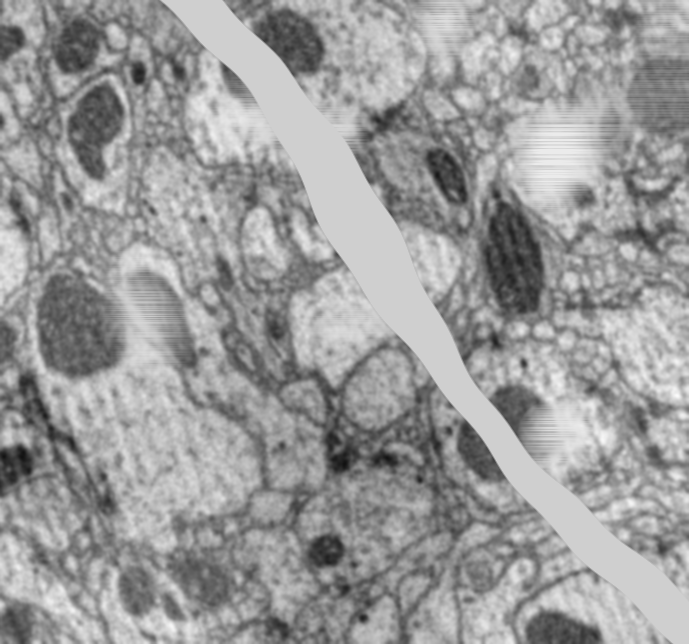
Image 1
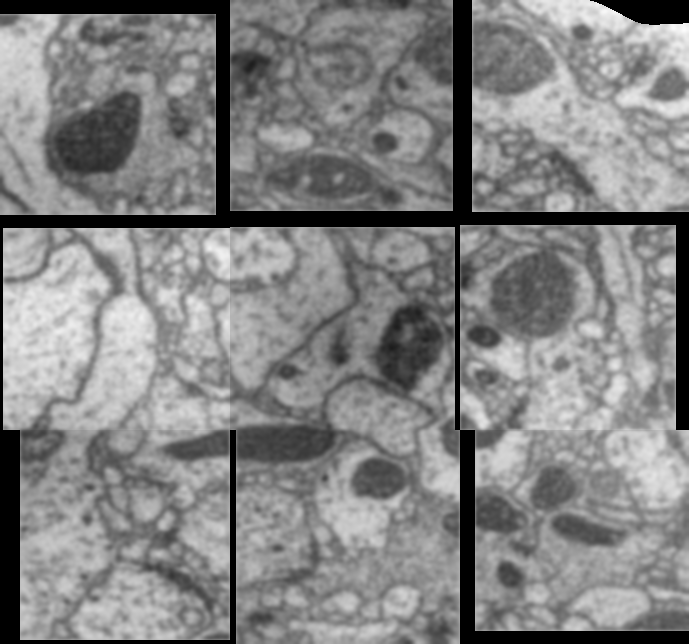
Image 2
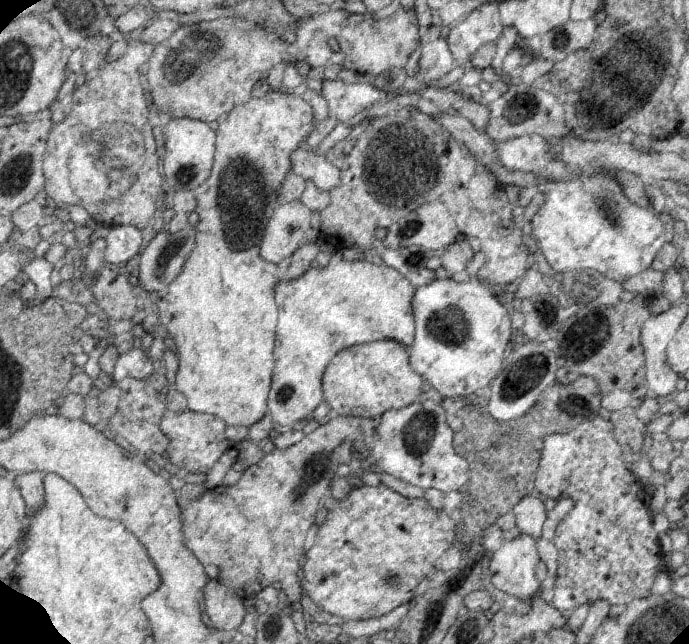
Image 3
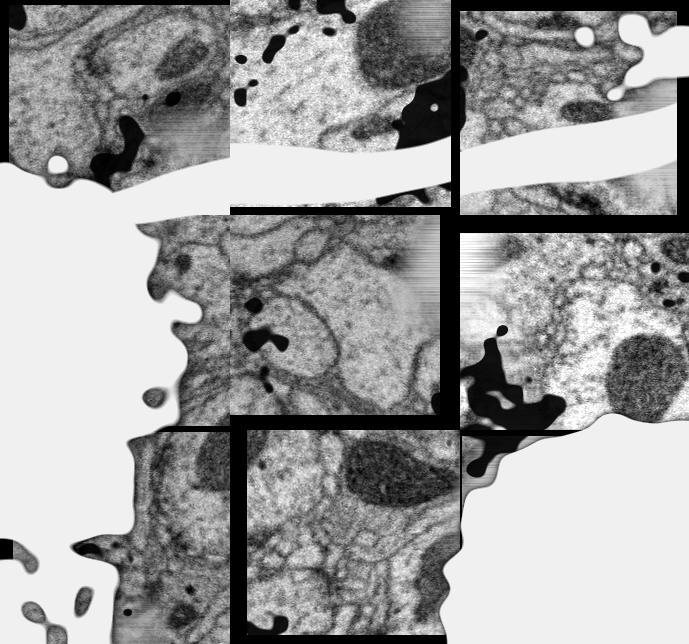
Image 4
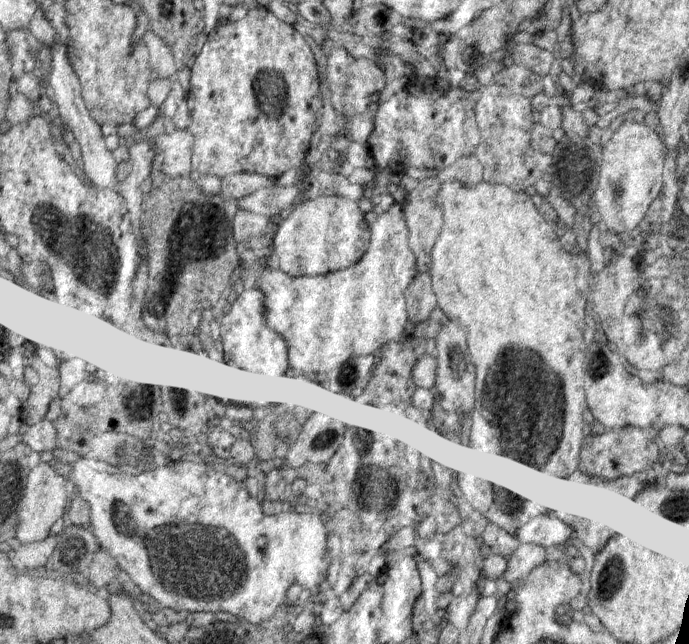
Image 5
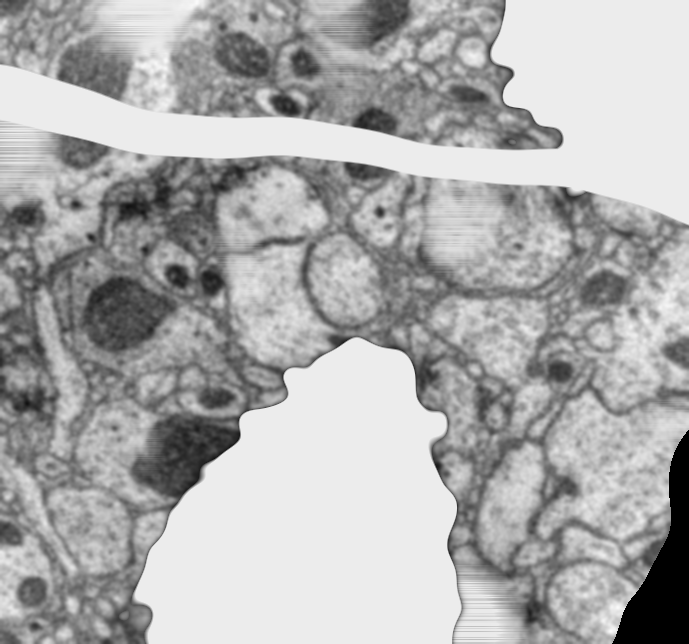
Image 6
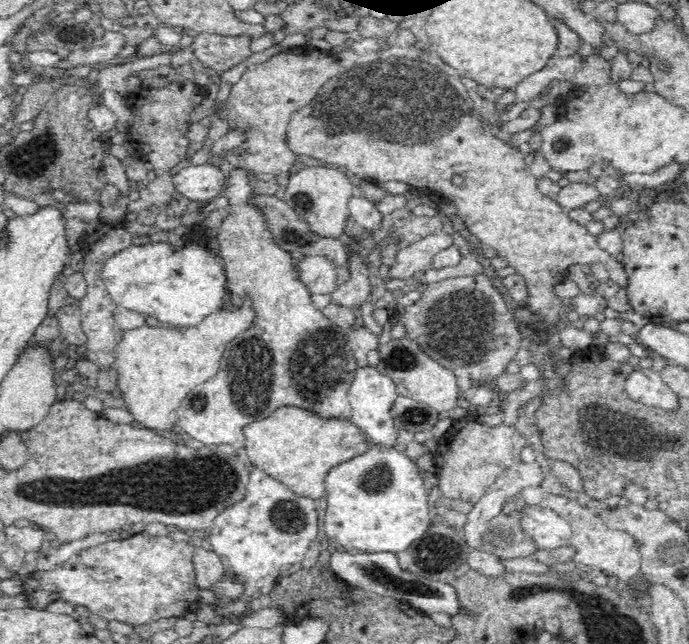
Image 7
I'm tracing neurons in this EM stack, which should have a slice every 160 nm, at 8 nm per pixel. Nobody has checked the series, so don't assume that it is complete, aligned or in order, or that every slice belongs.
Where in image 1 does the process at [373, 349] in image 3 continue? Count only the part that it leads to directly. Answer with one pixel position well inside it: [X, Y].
[381, 391]

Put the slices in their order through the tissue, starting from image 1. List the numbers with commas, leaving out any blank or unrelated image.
1, 4, 5, 6, 3, 2, 7

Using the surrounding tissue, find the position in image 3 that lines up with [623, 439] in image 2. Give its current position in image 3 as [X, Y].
[575, 232]

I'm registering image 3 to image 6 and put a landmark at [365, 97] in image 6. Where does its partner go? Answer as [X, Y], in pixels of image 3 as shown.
[494, 453]

